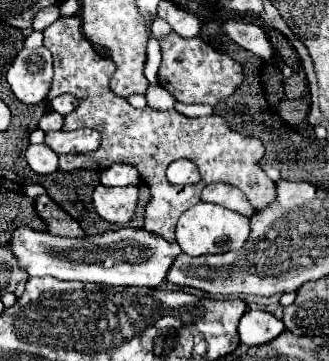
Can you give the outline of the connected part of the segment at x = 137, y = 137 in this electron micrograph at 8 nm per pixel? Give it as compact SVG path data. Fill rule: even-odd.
M61 16L59 22L53 22L49 28L43 30L43 44L49 48L49 52L53 54L53 86L51 86L48 100L59 96L59 94L73 94L77 98L77 110L73 110L73 114L65 116L63 122L63 130L77 130L77 128L95 128L101 134L101 146L95 152L89 154L65 154L59 156L59 170L77 170L77 168L85 168L85 170L105 170L115 162L123 162L123 164L131 164L139 170L141 178L145 180L145 184L151 188L151 202L147 204L145 210L145 226L151 234L159 234L161 238L165 238L167 242L175 240L175 224L179 220L179 216L195 206L201 200L201 190L211 184L211 182L225 182L225 184L233 184L239 190L245 192L247 200L257 208L267 208L273 200L275 200L275 184L271 178L267 178L267 174L263 172L263 168L259 166L265 148L257 138L249 138L243 136L239 132L235 132L225 118L211 114L207 118L187 118L183 114L179 114L177 110L167 110L167 112L159 112L153 108L143 108L137 110L133 108L125 98L119 98L117 94L113 94L109 90L109 78L113 76L113 62L111 58L103 58L95 52L95 48L91 46L91 42L81 34L81 20L77 16ZM179 158L187 158L191 162L195 162L201 170L201 182L199 184L189 184L189 186L177 186L171 184L165 176L165 170L171 162L179 160Z

